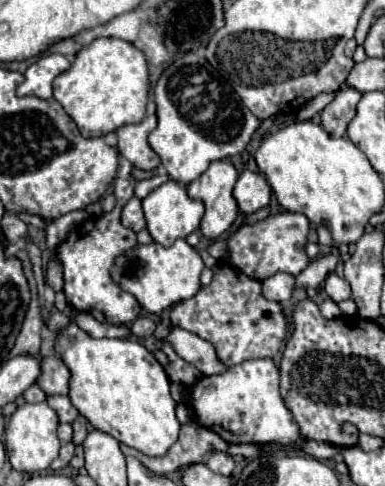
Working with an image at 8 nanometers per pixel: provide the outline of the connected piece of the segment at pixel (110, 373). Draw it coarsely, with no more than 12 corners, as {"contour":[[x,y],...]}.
{"contour":[[75,322],[55,350],[101,432],[163,458],[181,424],[169,378],[131,338]]}

